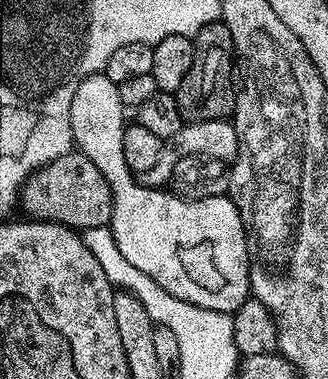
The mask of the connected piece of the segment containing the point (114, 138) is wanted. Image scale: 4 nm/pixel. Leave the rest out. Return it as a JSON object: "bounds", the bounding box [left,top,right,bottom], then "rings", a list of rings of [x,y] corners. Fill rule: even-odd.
{"bounds":[70,71,251,314],"rings":[[[105,71],[84,78],[76,86],[70,111],[74,148],[81,152],[84,158],[88,158],[88,162],[92,162],[92,166],[96,166],[100,174],[104,174],[104,182],[108,182],[112,190],[114,201],[108,227],[114,233],[116,246],[120,246],[120,254],[124,254],[124,258],[128,258],[128,262],[136,266],[136,270],[148,274],[152,282],[164,286],[168,294],[201,308],[233,314],[251,295],[250,247],[246,241],[244,222],[236,206],[226,194],[202,194],[194,198],[198,200],[181,200],[180,197],[166,192],[170,190],[148,188],[139,182],[135,173],[130,172],[124,162],[124,130],[128,120],[122,115],[124,109],[120,102],[118,85],[106,76]]]}

